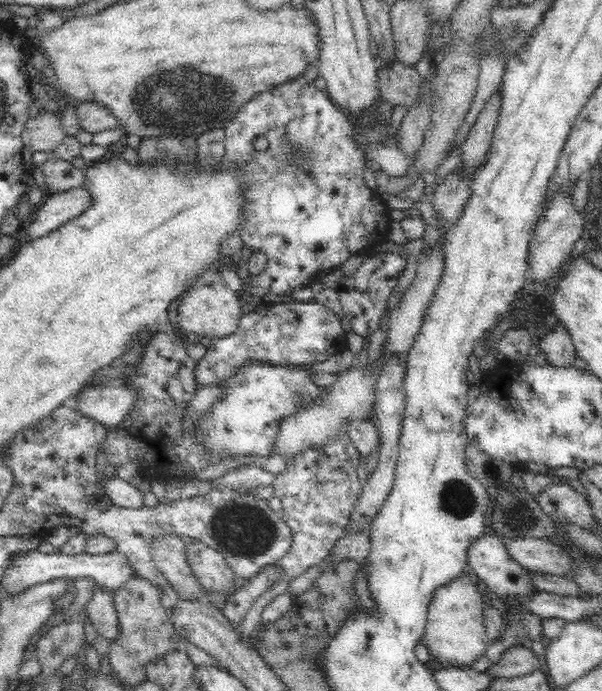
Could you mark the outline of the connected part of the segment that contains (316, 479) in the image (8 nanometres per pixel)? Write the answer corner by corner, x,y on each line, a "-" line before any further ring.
348,435
328,440
320,448
310,448
296,458
286,458
286,469
276,474
272,484
274,494
282,501
281,519
292,535
292,544
286,554
276,562
281,568
282,578
262,596
256,599
248,614
241,620
239,640
251,639
262,624
264,608
286,592
287,584
308,568
321,563
331,553
338,538
342,538
350,513
362,492
362,479
356,475
356,467
363,462
355,451

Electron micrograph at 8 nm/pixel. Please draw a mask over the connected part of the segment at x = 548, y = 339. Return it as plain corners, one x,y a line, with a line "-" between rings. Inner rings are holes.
556,322
556,326
537,342
540,351
546,353
548,364
553,366
572,366
576,358
576,348
573,346
572,336
562,322

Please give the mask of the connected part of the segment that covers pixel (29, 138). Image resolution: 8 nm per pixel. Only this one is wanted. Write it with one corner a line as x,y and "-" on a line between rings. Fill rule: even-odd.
40,109
35,118
27,120
21,137
26,148
50,154
65,137
60,116

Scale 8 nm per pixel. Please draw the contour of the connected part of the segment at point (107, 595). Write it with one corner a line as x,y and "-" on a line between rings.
97,587
82,617
85,615
93,622
96,634
101,634
109,642
119,633
118,619
113,607
113,591
110,589
102,592

